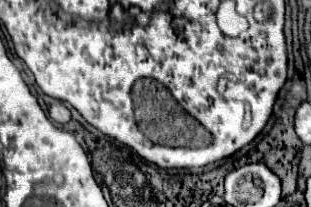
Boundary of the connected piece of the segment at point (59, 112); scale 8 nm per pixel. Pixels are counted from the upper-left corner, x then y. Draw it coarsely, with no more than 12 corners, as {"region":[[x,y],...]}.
{"region":[[62,102],[52,104],[50,118],[58,124],[70,122],[70,110]]}

